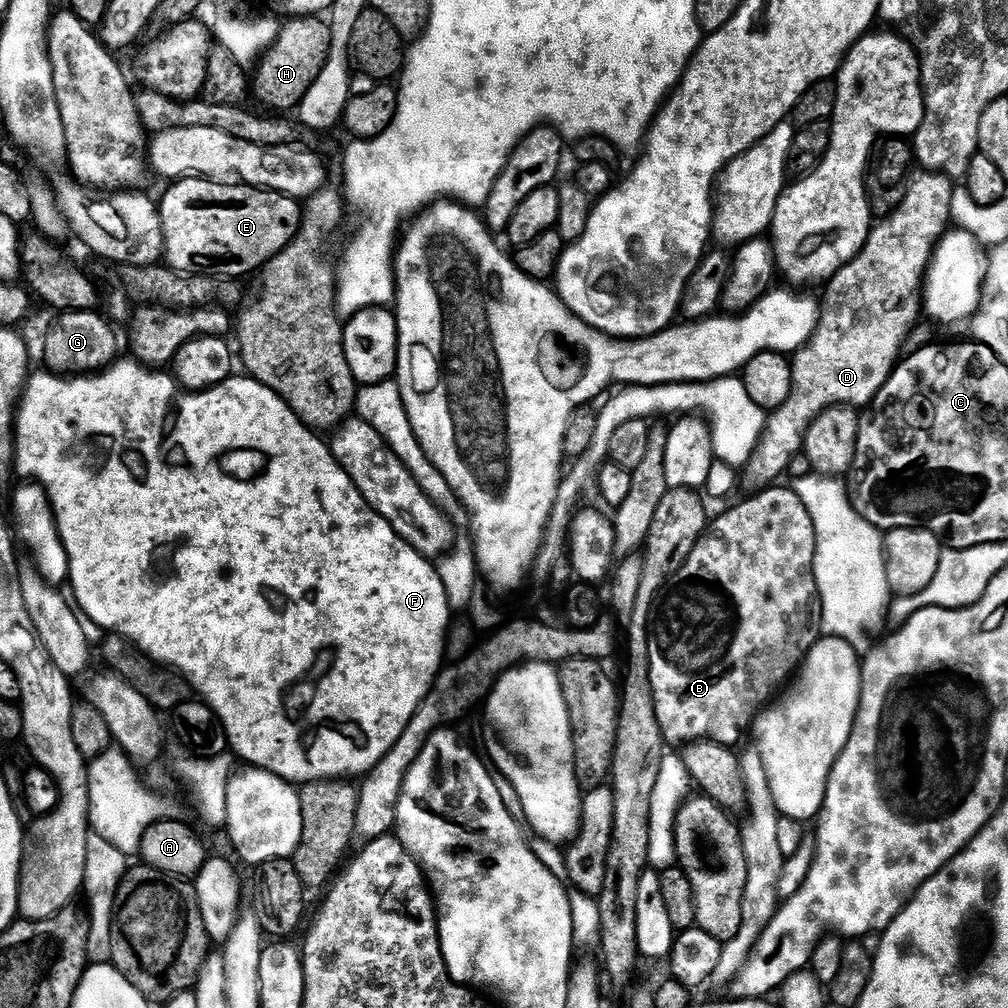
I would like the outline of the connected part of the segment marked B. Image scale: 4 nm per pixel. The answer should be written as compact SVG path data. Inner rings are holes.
M791 487L768 488L765 492L760 492L757 496L752 496L749 500L734 505L729 512L724 512L717 520L715 517L711 521L710 527L705 531L702 539L694 546L688 561L680 567L675 576L671 577L670 587L659 605L658 619L655 621L652 632L650 686L654 694L654 710L660 728L664 732L665 741L690 742L694 739L705 739L713 740L719 744L736 746L740 740L740 735L744 732L744 727L747 724L749 727L760 715L765 705L773 699L771 696L776 691L779 693L793 679L794 673L808 657L808 652L822 636L821 629L818 627L820 595L814 574L815 557L816 531L814 530L814 522L806 510L806 506L800 500L800 495Z

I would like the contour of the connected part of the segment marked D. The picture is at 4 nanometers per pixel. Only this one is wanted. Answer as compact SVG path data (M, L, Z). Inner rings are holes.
M932 170L921 171L909 183L906 198L896 207L895 212L885 215L881 219L884 221L881 224L879 221L871 229L864 247L850 263L840 269L840 288L829 294L828 308L826 304L815 335L795 353L792 360L790 398L786 398L786 402L782 402L782 406L778 406L767 417L764 433L761 434L754 452L755 463L760 463L762 471L783 477L793 458L801 455L808 427L825 409L833 404L867 406L882 390L901 359L900 347L903 346L904 339L911 334L918 314L921 315L922 289L926 283L928 265L932 263L932 253L935 252L936 245L944 239L950 228L953 191L954 186L934 182Z

